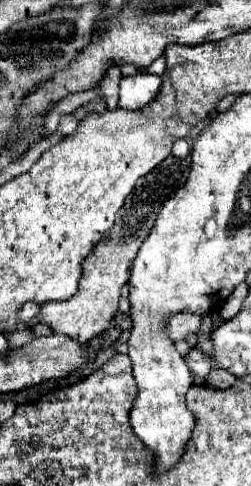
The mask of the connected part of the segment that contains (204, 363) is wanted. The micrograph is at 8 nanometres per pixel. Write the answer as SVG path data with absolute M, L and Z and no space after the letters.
M191 349L189 355L185 357L189 369L193 375L199 377L207 377L209 375L209 367L211 367L211 359L201 351L201 349Z

